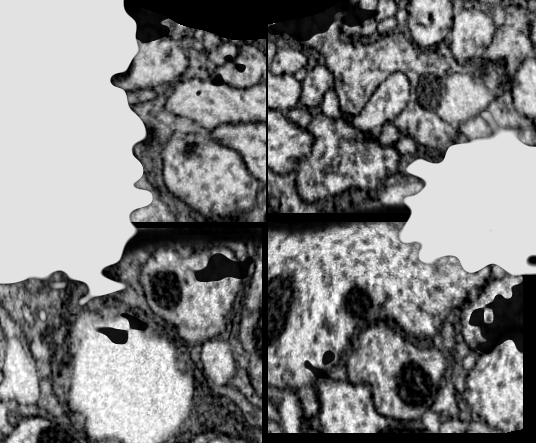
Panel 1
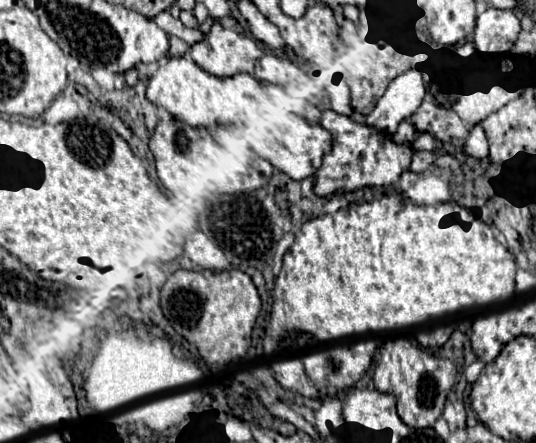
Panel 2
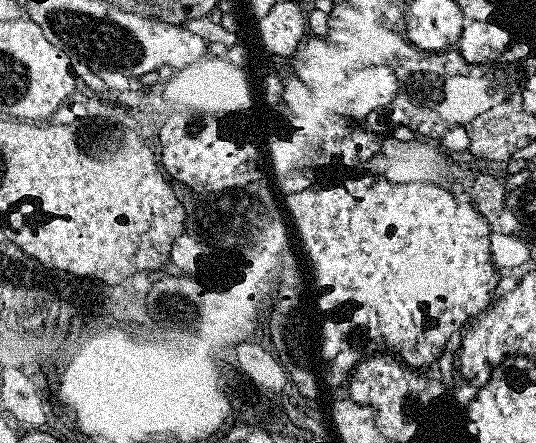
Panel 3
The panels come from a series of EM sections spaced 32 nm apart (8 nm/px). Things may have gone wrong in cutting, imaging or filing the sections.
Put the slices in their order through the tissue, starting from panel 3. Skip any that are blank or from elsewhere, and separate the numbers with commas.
3, 2, 1

